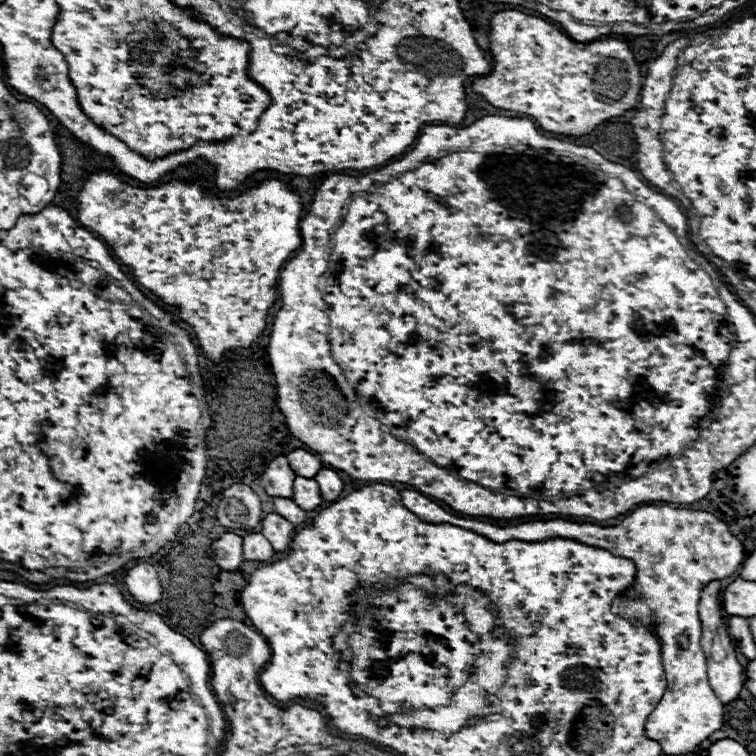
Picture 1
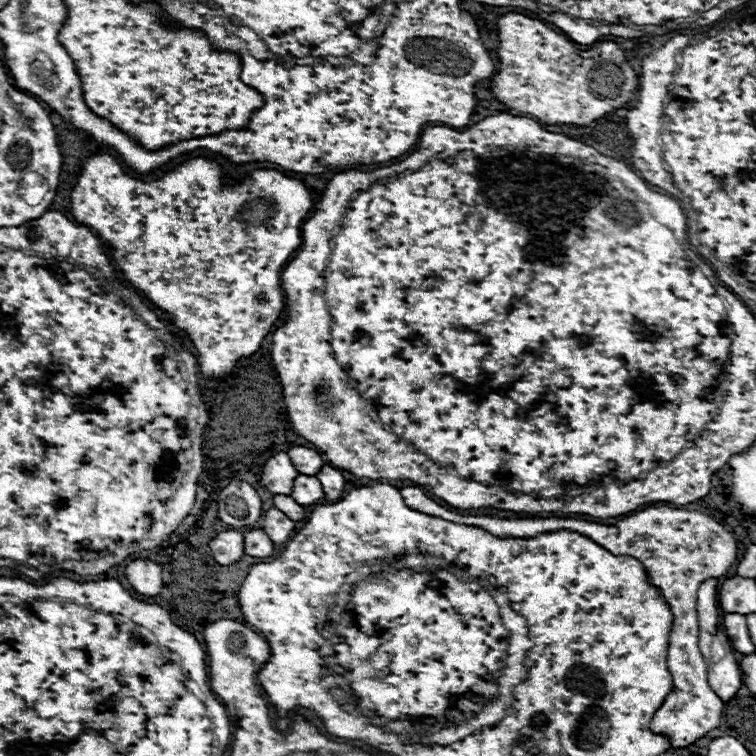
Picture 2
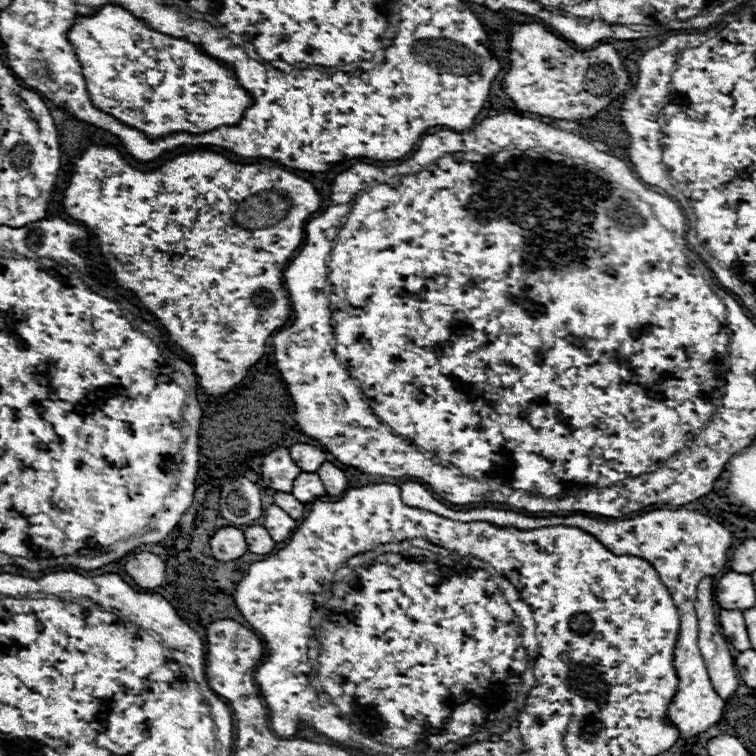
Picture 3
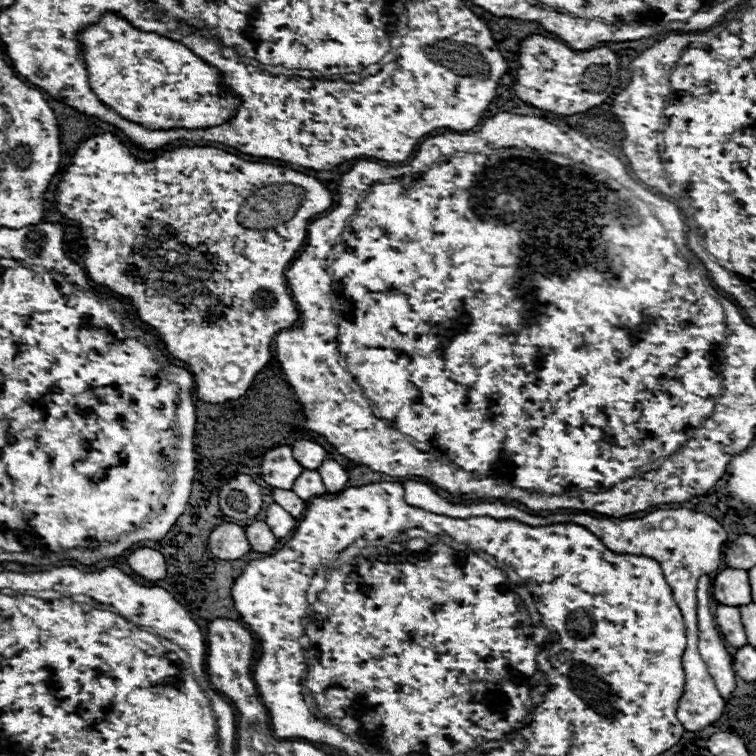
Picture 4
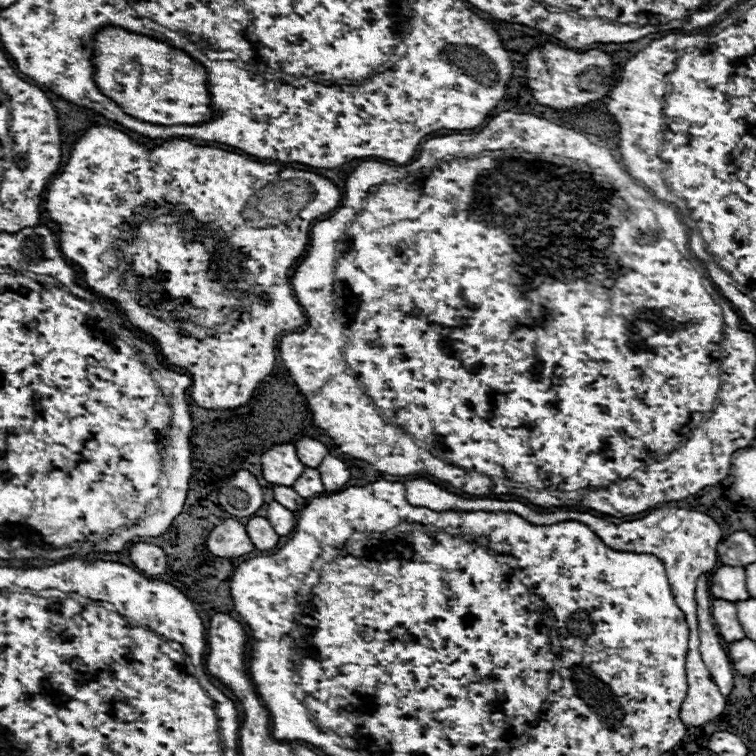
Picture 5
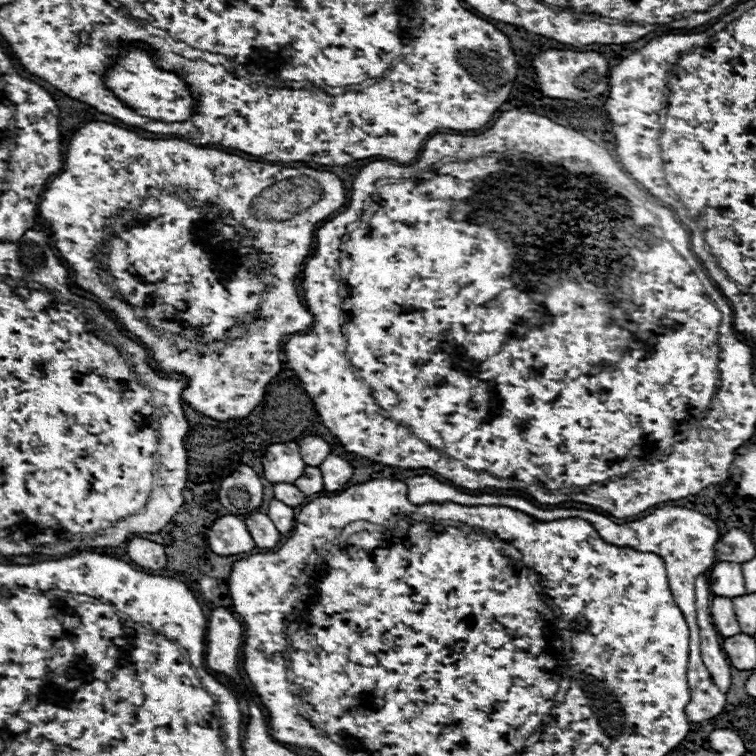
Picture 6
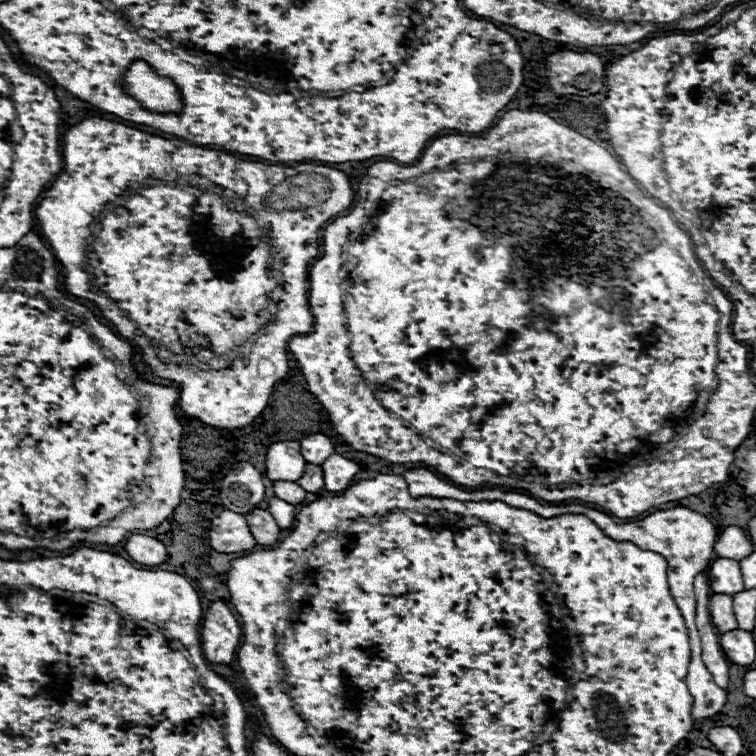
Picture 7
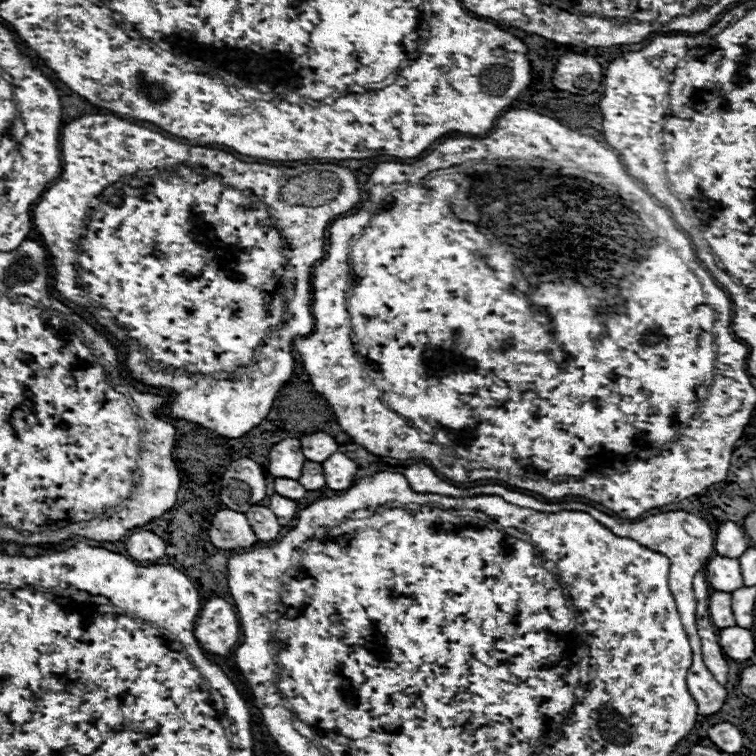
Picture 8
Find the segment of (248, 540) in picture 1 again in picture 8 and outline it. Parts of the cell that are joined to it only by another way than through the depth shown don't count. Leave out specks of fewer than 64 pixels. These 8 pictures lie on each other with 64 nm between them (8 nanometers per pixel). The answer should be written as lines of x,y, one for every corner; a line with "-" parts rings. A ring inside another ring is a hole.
258,504
250,506
246,516
254,534
258,534
260,542
272,542
274,538
278,538
282,526
278,524
278,518
268,506
258,506

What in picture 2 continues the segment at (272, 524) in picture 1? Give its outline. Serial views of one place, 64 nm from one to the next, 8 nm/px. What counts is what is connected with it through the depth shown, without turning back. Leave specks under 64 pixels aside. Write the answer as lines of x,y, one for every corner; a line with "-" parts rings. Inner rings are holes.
270,508
270,510
264,514
262,530
266,530
266,534
270,536
270,540
272,540
276,546
286,544
286,542
292,538
294,528
296,528
296,522
290,520
290,518
286,518
278,508

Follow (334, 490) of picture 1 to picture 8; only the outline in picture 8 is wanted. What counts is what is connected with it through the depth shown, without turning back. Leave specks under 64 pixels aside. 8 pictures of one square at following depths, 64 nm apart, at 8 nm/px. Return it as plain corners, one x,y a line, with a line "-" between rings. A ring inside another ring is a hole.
334,452
326,462
322,462
322,466
324,466
326,486
330,490
346,490
346,488
350,488
354,484
358,466
346,454

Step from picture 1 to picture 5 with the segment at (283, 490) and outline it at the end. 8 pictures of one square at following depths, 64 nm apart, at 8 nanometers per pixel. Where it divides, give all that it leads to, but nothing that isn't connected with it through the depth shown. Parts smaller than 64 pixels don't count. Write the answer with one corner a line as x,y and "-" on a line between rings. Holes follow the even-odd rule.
274,444
262,454
262,474
268,484
292,486
304,468
294,444

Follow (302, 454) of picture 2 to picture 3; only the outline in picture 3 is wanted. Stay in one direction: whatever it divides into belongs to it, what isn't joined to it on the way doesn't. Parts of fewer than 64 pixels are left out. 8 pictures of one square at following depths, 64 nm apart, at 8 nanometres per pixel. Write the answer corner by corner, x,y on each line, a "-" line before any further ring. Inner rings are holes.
298,442
290,446
290,454
302,472
316,472
326,462
326,452
320,446

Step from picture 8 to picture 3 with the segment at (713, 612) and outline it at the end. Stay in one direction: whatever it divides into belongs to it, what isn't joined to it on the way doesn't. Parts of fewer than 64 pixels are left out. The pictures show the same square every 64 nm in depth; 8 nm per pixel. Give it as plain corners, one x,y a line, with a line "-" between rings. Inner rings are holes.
722,608
718,612
718,622
720,622
720,630
724,634
724,638
736,648
736,650
748,650
750,640
748,640
748,632
746,632
746,624
744,624
744,616
740,610
726,610

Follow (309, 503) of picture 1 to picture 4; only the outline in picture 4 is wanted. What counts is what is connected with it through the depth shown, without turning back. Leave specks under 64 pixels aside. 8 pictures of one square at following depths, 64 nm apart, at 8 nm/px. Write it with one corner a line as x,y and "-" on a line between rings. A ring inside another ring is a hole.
304,470
296,482
294,482
294,488
292,488
302,500
310,500
314,496
322,496
326,494
326,488
324,488
324,482
318,474
318,470

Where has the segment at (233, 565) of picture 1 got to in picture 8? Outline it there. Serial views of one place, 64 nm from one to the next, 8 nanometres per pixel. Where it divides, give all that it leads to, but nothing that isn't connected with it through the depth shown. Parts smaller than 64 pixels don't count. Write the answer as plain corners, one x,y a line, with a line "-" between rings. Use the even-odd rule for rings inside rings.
226,508
216,512
212,518
210,542
222,550
234,550
234,548
254,546
258,538
252,526
248,524
248,518
244,512
234,512

